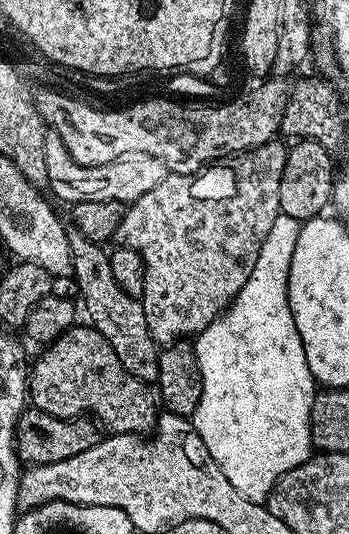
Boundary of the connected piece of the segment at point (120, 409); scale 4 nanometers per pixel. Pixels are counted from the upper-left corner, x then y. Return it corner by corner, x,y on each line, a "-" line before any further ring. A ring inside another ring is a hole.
93,325
85,326
69,327
59,339
55,339
43,350
46,352
35,361
34,367
32,363
28,371
28,399
33,410
43,411
52,417
61,419
93,417
107,432
115,435
142,437
153,432
156,427
155,392
147,384
132,377
132,373
128,373
128,369
124,369
124,365
120,365
120,357
116,357
112,345
108,345
108,341
104,341
104,337

